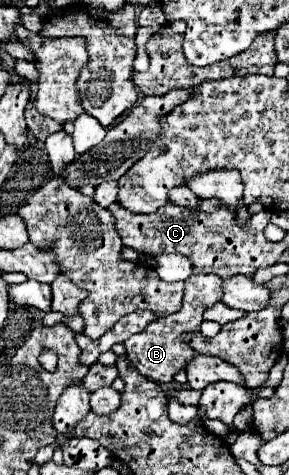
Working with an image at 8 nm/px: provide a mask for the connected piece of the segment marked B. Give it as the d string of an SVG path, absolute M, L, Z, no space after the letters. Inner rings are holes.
M213 274L189 276L185 280L185 296L183 296L181 310L171 316L163 316L161 320L149 324L149 328L145 328L145 332L125 340L127 358L139 370L141 376L145 376L153 382L171 382L173 376L185 368L187 360L191 360L195 356L195 350L187 348L187 344L181 340L181 336L191 330L199 330L199 326L203 322L203 318L201 318L203 310L213 306L221 298L221 282L223 280Z

